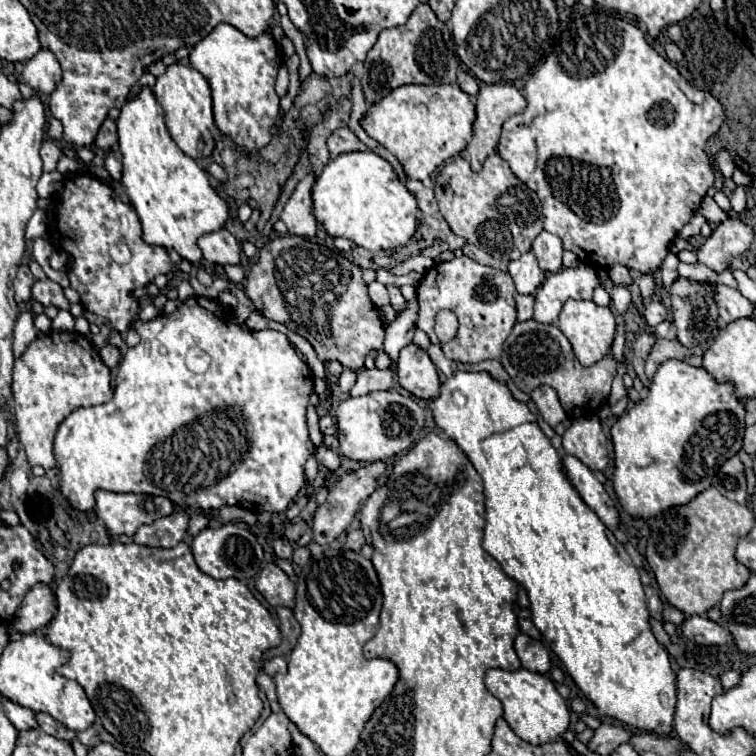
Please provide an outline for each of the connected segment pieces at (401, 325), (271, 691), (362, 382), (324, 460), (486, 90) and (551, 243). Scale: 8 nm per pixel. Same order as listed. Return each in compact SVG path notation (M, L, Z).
M411 300L411 302L407 302L405 310L387 326L385 354L393 362L397 362L397 354L401 352L401 348L405 348L411 342L411 338L415 334L415 330L413 330L415 322L417 322L417 300Z
M259 668L259 674L257 674L257 684L265 690L269 700L277 700L277 696L275 696L275 682L261 668Z
M359 370L357 372L357 384L351 388L351 396L365 396L377 390L389 390L393 386L393 376L391 370Z
M325 445L319 447L319 452L317 452L317 460L319 460L325 468L329 468L329 470L337 470L341 466L340 455Z
M489 84L489 86L483 86L479 90L479 98L477 98L477 120L473 124L473 140L465 148L465 152L469 156L469 162L471 162L471 168L475 172L479 172L481 166L483 166L483 162L485 162L485 158L497 150L497 142L499 142L499 136L501 136L503 122L509 116L523 112L525 106L527 106L527 102L523 98L523 94L515 86L511 86L511 84Z
M541 232L535 240L533 240L533 248L531 252L535 254L541 270L545 272L557 272L561 270L561 254L563 254L563 246L559 236L549 234L549 232Z

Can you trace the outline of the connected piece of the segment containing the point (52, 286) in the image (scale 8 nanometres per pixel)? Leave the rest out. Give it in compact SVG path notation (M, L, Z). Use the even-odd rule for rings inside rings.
M37 280L33 284L33 300L41 302L43 306L55 306L69 310L69 300L63 294L63 288L51 280Z

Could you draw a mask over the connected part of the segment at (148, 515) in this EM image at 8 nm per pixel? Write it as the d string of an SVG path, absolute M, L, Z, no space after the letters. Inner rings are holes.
M97 490L95 512L113 534L133 536L139 526L175 512L173 502L163 496L147 494L115 494Z

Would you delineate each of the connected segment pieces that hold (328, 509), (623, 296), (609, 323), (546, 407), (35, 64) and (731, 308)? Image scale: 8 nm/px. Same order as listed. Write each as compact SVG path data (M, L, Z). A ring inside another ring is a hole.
M373 462L373 464L367 464L359 470L355 470L355 472L345 472L335 480L325 504L321 504L317 508L317 514L313 518L313 540L317 544L333 542L341 532L347 530L347 526L353 522L353 516L357 514L357 510L363 506L367 496L373 494L373 490L377 488L377 480L379 480L379 476L385 474L387 466L389 466L387 462Z
M615 286L613 292L611 292L611 300L613 300L617 312L623 314L623 312L627 310L629 302L631 302L631 292L629 292L629 288L625 288L625 286Z
M569 300L569 302L565 302L565 306L559 314L557 328L571 342L571 348L573 348L577 360L581 362L581 366L591 366L611 352L611 344L615 338L615 318L609 308L601 308L591 300Z
M539 386L531 392L531 402L537 406L539 414L543 416L543 420L549 424L549 426L557 426L559 422L563 422L567 418L565 410L561 408L559 404L559 398L555 394L553 388L549 386Z
M39 50L23 70L23 80L41 94L51 94L61 80L61 66L51 50Z
M715 284L715 300L719 304L719 318L723 324L735 322L737 318L751 318L753 316L753 302L749 302L739 290L729 286Z

